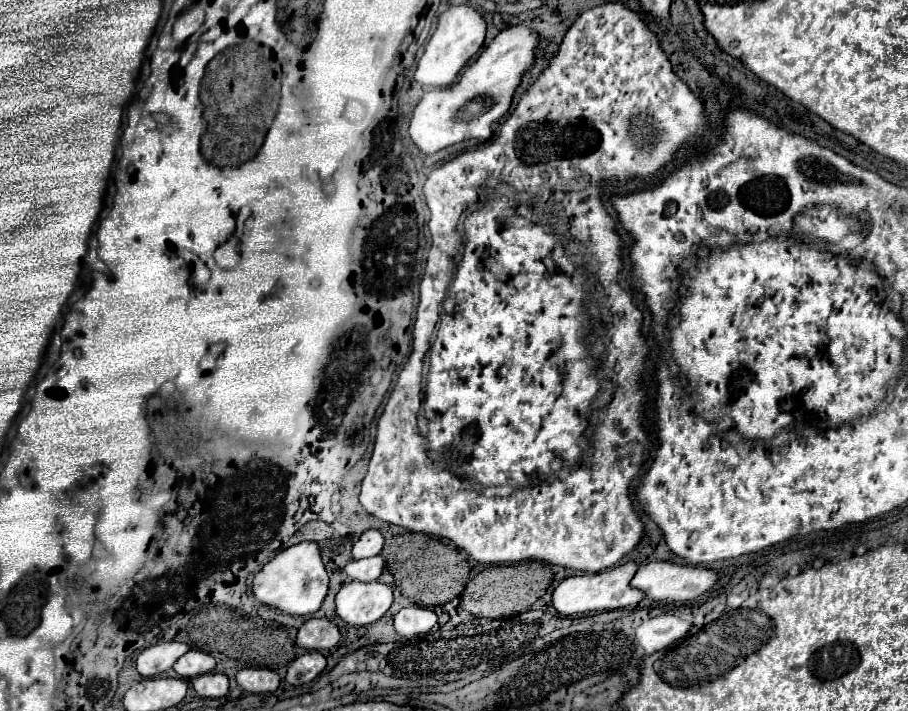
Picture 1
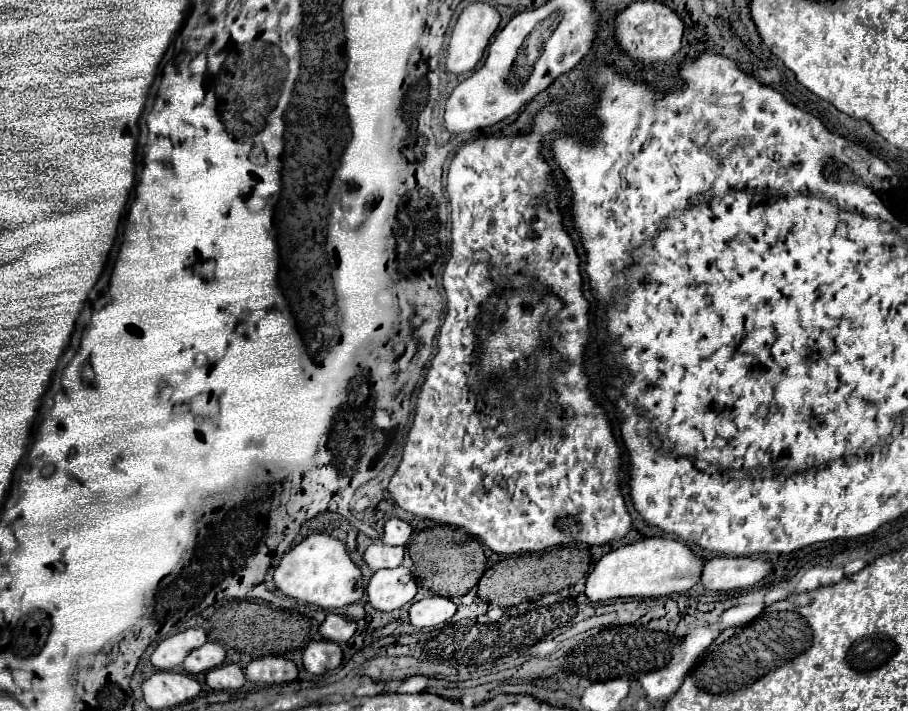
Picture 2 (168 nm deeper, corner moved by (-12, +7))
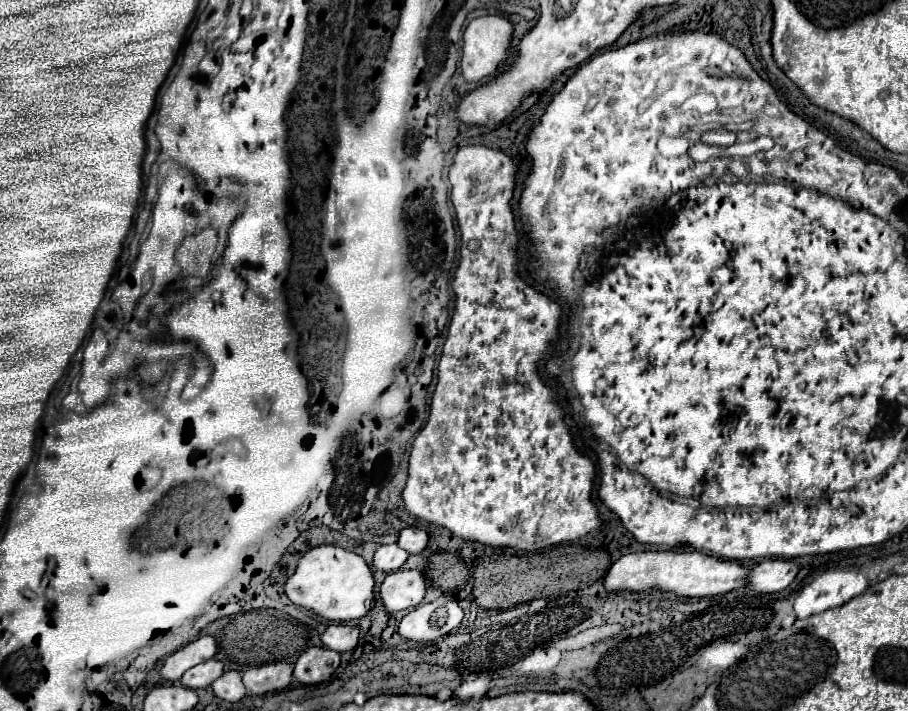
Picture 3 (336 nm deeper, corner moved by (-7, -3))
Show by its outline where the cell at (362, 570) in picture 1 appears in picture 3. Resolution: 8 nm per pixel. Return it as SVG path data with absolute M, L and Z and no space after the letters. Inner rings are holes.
M388 544L388 546L380 546L374 554L374 560L372 560L372 568L374 570L382 570L382 572L394 572L394 570L400 570L402 564L406 562L408 558L408 552L398 548L396 544Z

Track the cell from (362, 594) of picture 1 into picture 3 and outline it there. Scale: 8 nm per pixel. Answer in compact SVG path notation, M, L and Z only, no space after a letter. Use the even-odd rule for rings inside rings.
M398 570L384 578L380 584L380 600L386 612L412 610L424 598L428 584L418 570Z

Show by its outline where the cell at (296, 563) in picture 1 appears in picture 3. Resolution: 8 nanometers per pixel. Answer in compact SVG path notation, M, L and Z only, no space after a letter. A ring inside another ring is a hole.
M324 544L310 548L298 562L296 570L284 582L284 594L296 606L302 606L328 622L346 622L362 618L374 600L374 578L370 566L354 552L340 546Z

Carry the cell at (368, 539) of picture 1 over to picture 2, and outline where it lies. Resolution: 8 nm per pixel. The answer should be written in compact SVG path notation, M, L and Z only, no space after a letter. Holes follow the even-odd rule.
M391 518L385 524L385 534L381 540L383 540L383 544L389 544L389 546L401 546L401 544L407 544L411 534L413 534L413 526L409 522Z

